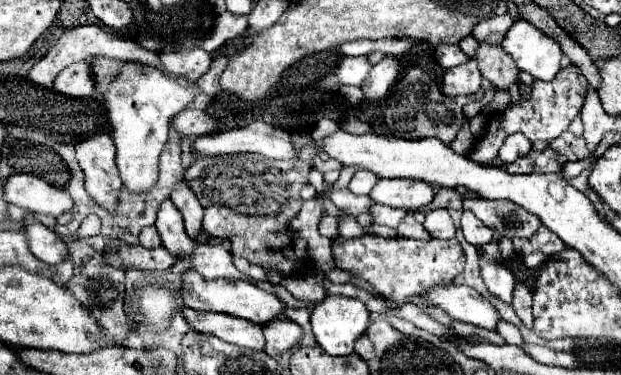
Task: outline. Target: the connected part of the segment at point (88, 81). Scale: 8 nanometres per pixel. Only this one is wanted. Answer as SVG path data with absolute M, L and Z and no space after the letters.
M77 61L63 69L55 81L55 91L69 97L93 97L95 81L89 61Z

